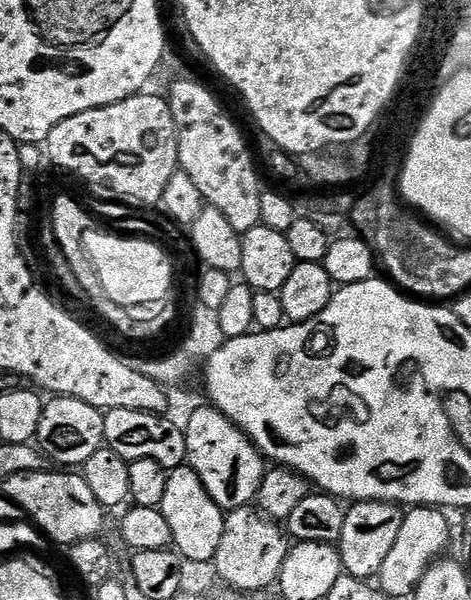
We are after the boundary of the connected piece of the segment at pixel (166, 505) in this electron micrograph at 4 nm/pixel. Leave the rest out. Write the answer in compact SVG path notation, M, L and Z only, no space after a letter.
M183 463L176 469L169 470L166 491L161 503L161 511L174 535L173 548L181 553L187 562L213 562L220 541L224 539L226 513L210 498L204 483L189 464Z

